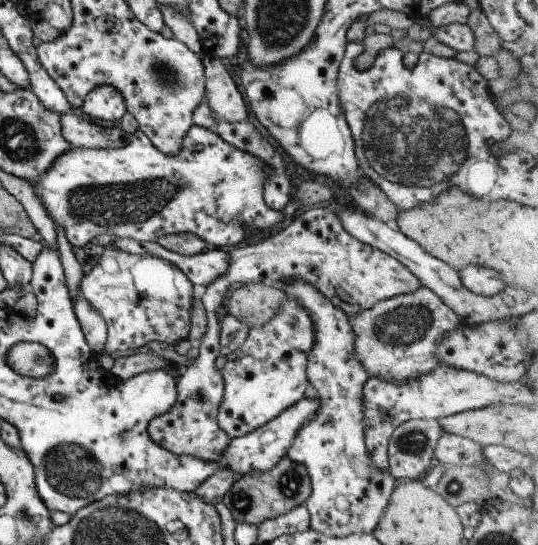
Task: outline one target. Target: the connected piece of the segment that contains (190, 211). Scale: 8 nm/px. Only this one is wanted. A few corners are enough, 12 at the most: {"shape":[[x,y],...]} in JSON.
{"shape":[[192,123],[135,131],[32,184],[72,246],[193,233],[232,250],[284,222],[268,164]]}

